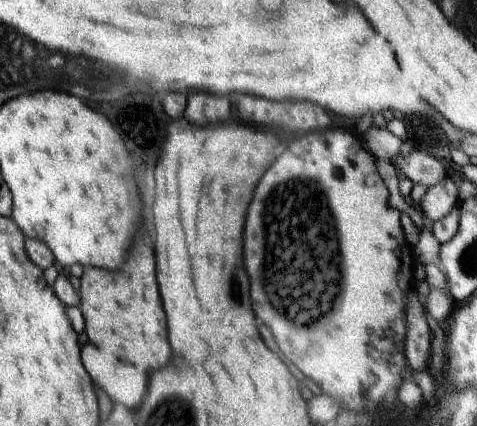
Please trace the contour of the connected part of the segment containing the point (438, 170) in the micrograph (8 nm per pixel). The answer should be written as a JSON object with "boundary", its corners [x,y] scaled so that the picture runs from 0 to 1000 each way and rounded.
{"boundary":[[[866,350],[849,364],[843,364],[839,354],[830,357],[830,366],[818,371],[816,380],[839,394],[847,413],[857,418],[866,432],[887,432],[901,439],[941,413],[918,371],[876,350]]]}

